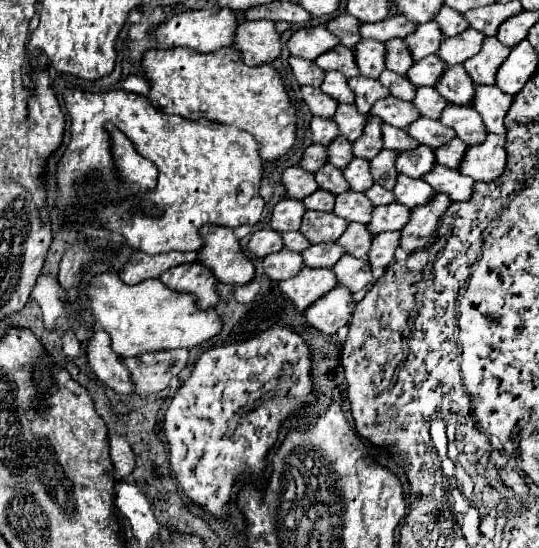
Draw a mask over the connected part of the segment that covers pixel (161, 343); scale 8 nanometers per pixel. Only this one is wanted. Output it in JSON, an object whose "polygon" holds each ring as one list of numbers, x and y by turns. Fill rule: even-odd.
{"polygon":[[102,273,92,279,92,285,88,287,88,295,92,301,94,319,112,337,112,349,120,357,134,357,134,355,142,355,156,349,192,349,216,337,222,331,222,319,214,309,204,309,204,311,198,309,194,295,172,291,162,281,156,281,156,279,142,281,138,285,126,285,124,281,120,281,118,275]]}

